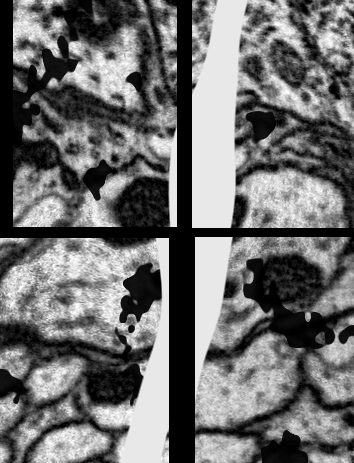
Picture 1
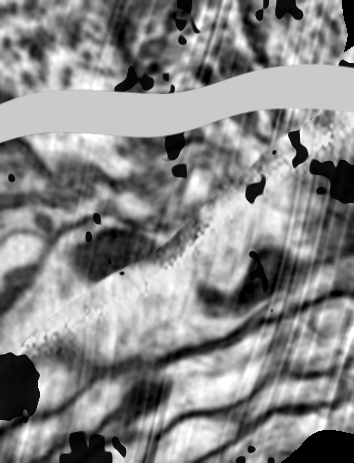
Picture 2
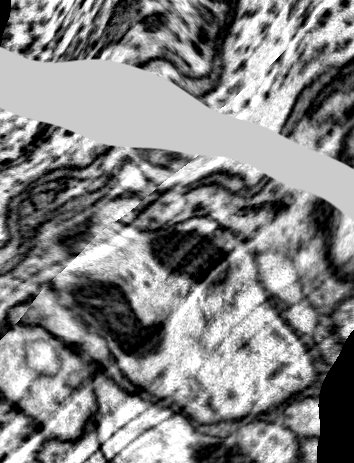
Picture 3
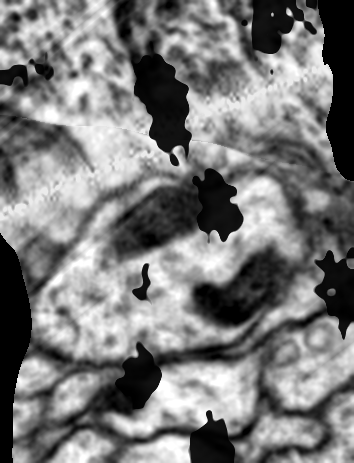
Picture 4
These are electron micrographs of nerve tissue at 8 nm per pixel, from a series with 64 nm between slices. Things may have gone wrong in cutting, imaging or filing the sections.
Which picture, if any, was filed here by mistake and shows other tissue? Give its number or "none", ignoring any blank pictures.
none

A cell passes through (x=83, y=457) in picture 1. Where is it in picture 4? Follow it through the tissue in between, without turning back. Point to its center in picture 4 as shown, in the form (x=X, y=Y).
(x=87, y=453)

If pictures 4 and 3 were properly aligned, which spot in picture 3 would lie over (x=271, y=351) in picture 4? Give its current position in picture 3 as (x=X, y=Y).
(x=93, y=381)

